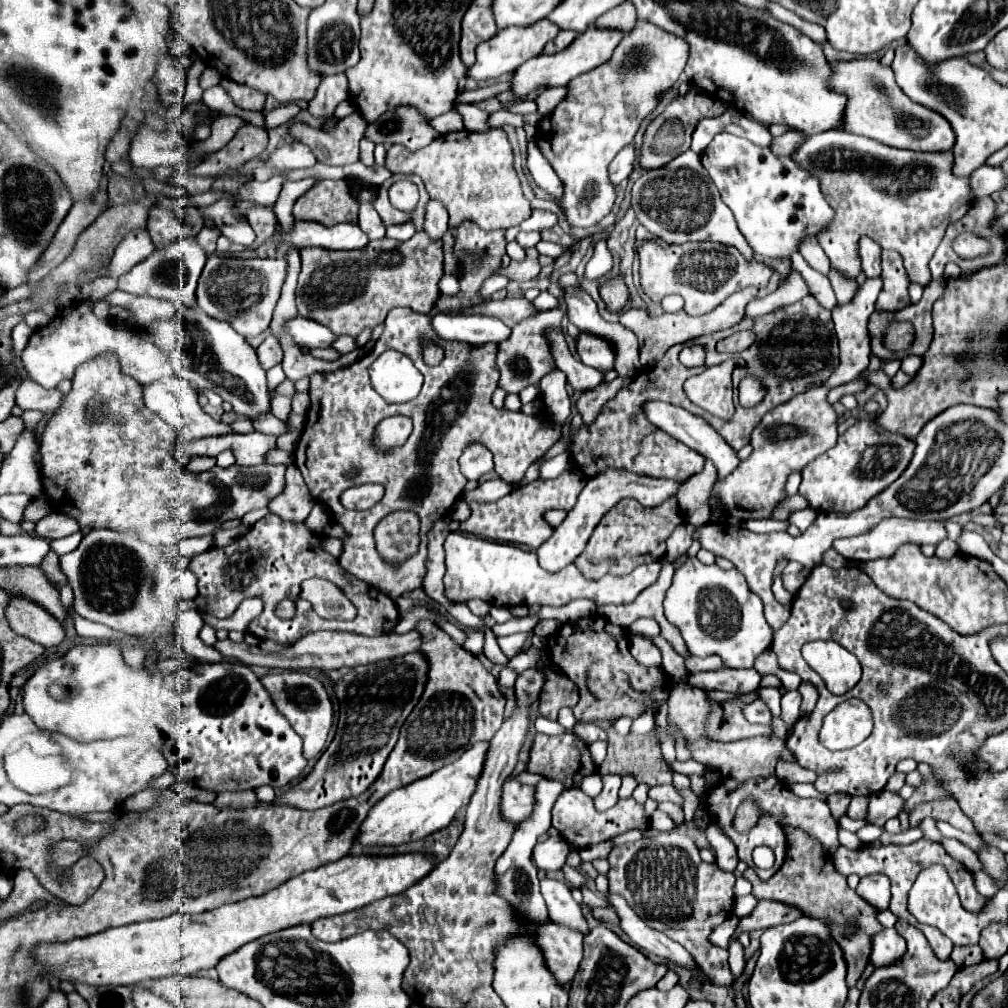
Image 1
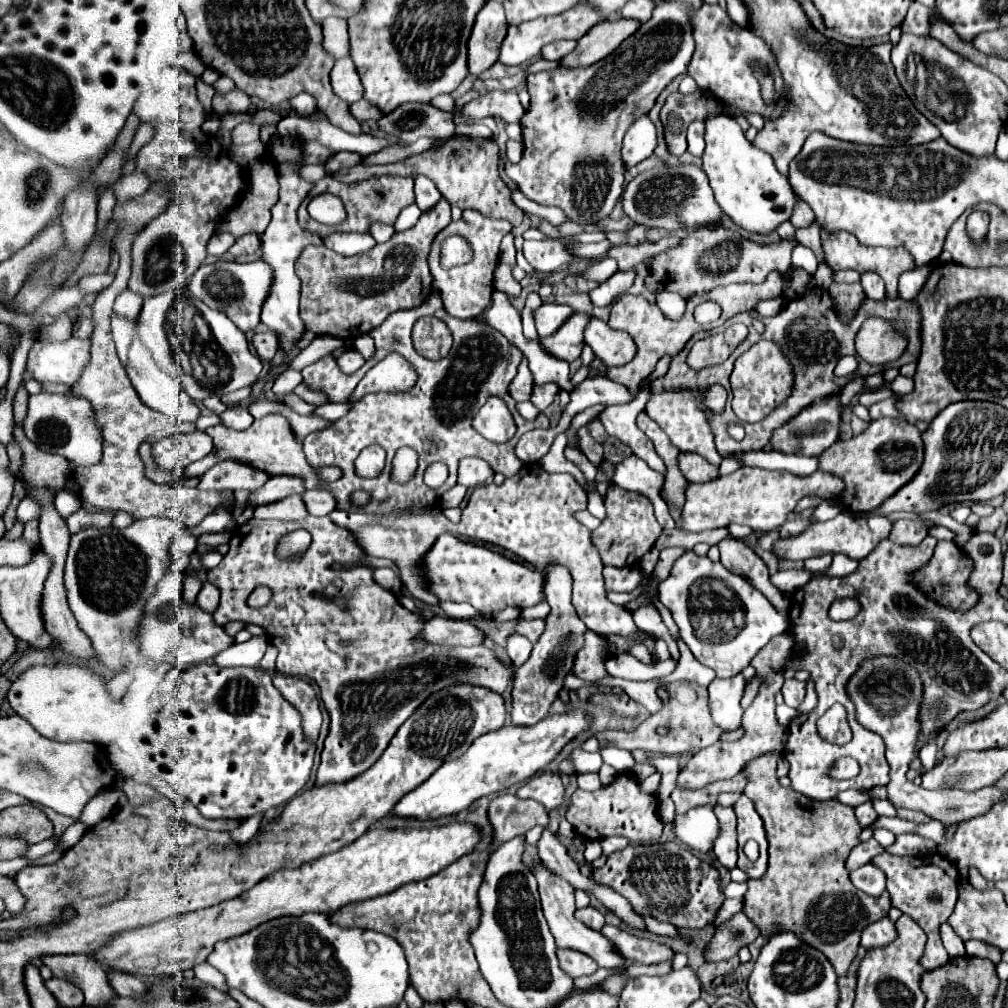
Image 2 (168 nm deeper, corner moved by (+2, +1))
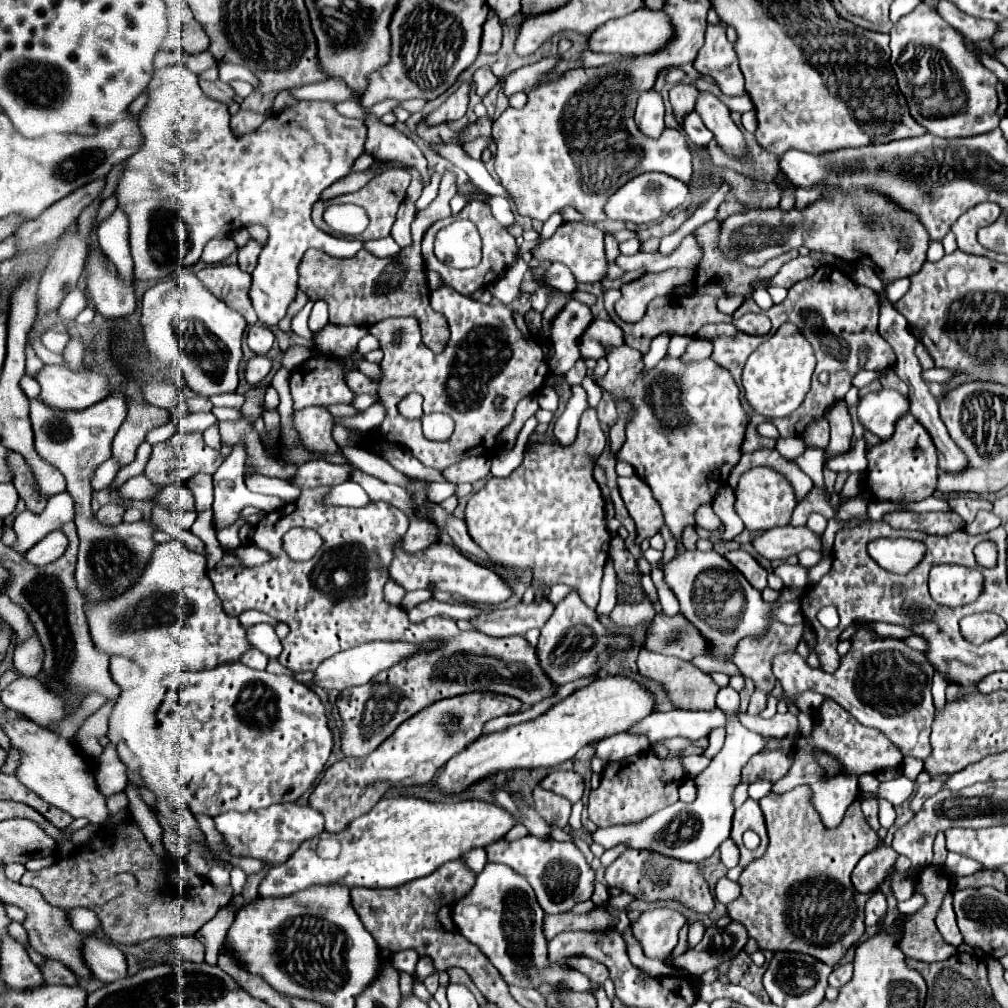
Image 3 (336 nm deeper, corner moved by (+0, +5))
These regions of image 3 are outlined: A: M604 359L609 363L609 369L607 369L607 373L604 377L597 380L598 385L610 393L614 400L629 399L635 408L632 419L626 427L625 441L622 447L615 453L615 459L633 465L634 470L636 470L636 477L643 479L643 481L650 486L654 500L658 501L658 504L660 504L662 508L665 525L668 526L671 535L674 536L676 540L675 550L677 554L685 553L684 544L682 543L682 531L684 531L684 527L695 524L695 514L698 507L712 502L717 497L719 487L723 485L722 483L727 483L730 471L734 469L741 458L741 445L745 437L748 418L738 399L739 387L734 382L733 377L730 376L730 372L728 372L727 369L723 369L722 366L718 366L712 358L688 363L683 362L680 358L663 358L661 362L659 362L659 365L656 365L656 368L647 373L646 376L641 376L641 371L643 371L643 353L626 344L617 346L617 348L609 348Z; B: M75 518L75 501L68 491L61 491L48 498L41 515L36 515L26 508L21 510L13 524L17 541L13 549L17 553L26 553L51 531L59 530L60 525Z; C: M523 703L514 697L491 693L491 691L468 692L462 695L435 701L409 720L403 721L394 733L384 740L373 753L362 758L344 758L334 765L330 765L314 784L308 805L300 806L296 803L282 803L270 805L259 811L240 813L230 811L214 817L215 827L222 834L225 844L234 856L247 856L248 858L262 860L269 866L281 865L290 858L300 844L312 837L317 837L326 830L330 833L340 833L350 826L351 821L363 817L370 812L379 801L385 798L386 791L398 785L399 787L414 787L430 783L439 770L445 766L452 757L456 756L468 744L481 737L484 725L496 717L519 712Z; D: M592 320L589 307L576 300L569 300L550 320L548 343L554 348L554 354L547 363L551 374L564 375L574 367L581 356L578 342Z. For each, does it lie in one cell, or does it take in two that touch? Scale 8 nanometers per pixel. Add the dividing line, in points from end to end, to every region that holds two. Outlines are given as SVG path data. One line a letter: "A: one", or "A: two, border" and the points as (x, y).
A: one
B: one
C: two, border (307, 805), (312, 806), (321, 814), (325, 829)
D: one

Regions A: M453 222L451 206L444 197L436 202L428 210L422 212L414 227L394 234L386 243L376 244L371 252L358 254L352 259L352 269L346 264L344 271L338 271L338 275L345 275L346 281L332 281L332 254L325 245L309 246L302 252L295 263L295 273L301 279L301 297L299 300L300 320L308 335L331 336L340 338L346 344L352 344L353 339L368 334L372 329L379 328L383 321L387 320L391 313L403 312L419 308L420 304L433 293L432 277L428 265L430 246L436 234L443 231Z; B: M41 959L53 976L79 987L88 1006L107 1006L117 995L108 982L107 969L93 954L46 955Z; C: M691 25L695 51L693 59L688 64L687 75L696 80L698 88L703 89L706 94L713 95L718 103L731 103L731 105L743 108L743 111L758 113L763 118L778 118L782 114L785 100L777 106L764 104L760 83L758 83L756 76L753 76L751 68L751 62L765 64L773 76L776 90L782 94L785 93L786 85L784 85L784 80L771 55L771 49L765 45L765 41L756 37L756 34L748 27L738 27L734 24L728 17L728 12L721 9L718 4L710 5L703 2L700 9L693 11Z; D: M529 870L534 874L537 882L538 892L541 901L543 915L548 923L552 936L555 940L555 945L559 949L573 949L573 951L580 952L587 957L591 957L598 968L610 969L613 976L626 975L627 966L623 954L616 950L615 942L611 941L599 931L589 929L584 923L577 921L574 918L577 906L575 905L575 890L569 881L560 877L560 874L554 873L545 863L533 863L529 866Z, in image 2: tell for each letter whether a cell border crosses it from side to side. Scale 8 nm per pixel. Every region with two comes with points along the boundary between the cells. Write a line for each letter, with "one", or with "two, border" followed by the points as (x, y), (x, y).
A: one
B: one
C: one
D: one

